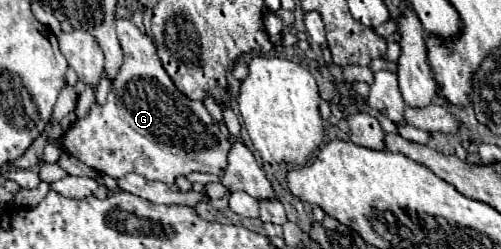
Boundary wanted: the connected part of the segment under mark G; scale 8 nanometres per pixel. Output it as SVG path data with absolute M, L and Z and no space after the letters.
M116 20L116 30L120 46L124 50L124 64L112 84L108 102L104 106L94 104L86 118L76 120L66 130L62 138L64 150L74 158L82 160L92 170L108 174L116 180L130 172L136 172L146 180L160 180L170 186L178 176L186 176L188 172L208 172L222 176L226 170L226 156L232 144L224 138L218 122L214 122L214 118L204 108L204 102L190 100L176 90L174 82L162 68L154 42L146 34L142 34L130 20Z

